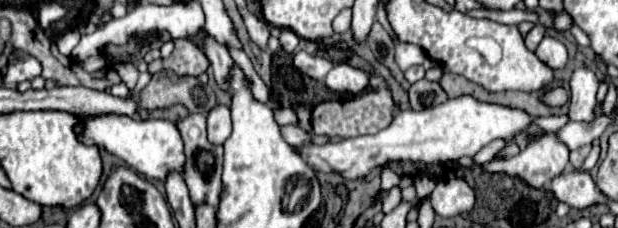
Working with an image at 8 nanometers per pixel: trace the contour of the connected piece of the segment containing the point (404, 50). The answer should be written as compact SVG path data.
M393 38L395 42L395 62L399 64L401 70L407 70L409 66L417 66L417 64L423 64L425 62L425 52L413 44L405 44L405 42L399 42L397 38Z

